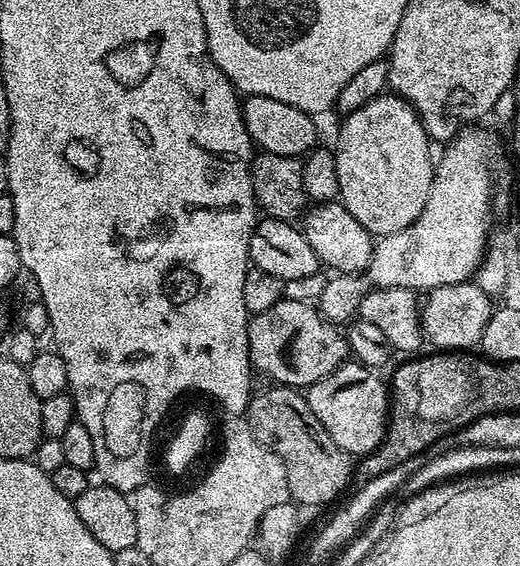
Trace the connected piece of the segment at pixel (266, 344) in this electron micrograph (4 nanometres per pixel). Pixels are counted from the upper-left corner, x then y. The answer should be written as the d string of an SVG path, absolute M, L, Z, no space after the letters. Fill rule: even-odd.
M284 296L273 308L250 315L247 323L249 356L252 367L272 383L292 388L306 388L329 376L348 361L346 337L328 322L310 302L289 300Z

